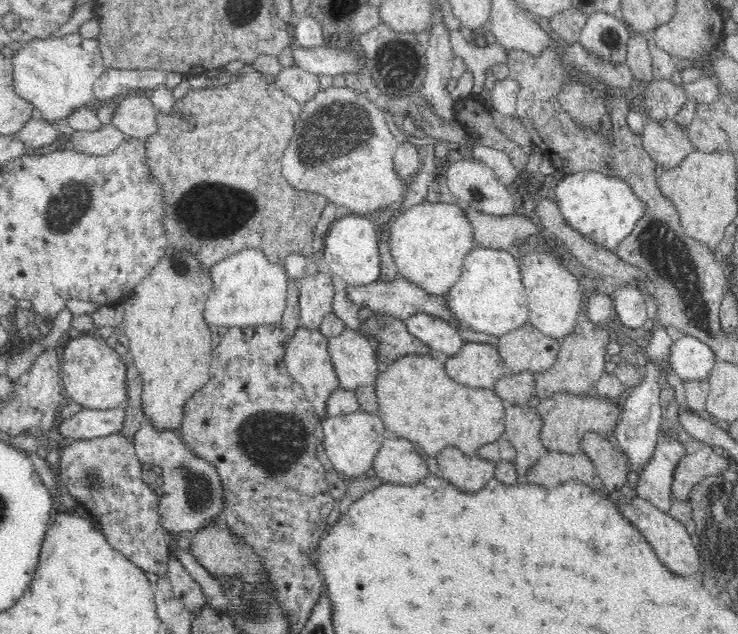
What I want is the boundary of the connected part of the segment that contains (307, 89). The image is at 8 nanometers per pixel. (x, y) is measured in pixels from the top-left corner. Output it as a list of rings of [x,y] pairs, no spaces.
[[[296,64],[281,67],[275,76],[275,85],[280,86],[284,93],[302,104],[311,101],[316,93],[322,91],[319,75],[308,72]]]

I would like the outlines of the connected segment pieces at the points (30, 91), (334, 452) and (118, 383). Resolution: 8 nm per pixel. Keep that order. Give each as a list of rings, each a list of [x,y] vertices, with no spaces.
[[[79,32],[37,39],[15,52],[11,58],[14,91],[32,103],[35,115],[50,123],[66,119],[78,107],[93,101],[92,86],[105,71],[97,39],[86,39]]]
[[[361,411],[328,416],[321,425],[324,430],[323,447],[330,462],[339,473],[351,477],[363,476],[369,468],[374,466],[376,453],[389,435],[383,420],[374,412]]]
[[[90,337],[76,338],[76,340],[70,340],[68,346],[64,348],[62,382],[66,390],[65,394],[69,396],[70,401],[80,404],[83,408],[108,410],[125,405],[127,402],[126,385],[124,385],[126,373],[125,366],[117,356],[116,350],[110,349],[100,340]]]

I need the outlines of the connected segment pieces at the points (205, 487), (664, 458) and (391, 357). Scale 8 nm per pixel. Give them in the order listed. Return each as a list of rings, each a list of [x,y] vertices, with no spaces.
[[[150,420],[142,422],[136,434],[131,435],[139,460],[157,469],[163,478],[159,513],[161,526],[167,533],[196,532],[210,522],[224,522],[221,516],[224,508],[224,487],[212,463],[198,457],[179,434],[171,430],[159,432]]]
[[[659,431],[656,448],[638,474],[637,496],[668,512],[674,501],[670,489],[674,470],[684,454],[686,447],[682,442],[670,433]]]
[[[385,313],[372,315],[361,324],[359,332],[379,340],[379,345],[374,348],[379,372],[386,371],[388,366],[404,355],[430,355],[433,351],[418,337],[410,334],[401,320]]]

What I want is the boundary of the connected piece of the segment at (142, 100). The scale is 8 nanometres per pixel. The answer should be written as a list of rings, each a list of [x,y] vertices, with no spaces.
[[[134,96],[125,98],[118,105],[111,118],[112,127],[137,139],[146,140],[159,130],[156,118],[158,112],[149,97]]]

